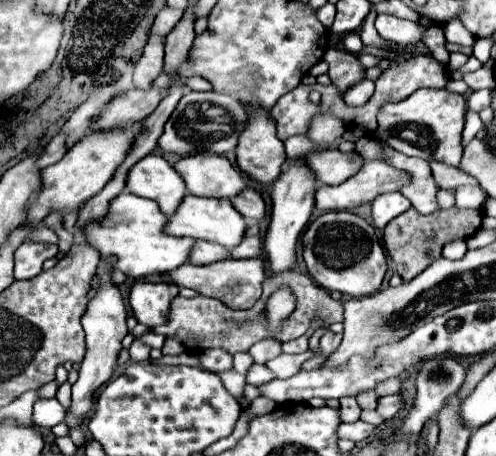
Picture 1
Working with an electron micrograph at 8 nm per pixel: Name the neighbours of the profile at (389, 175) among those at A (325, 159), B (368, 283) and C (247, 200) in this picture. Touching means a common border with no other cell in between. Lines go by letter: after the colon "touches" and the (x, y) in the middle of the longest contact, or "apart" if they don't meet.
A: touches (344, 180)
B: touches (337, 210)
C: apart

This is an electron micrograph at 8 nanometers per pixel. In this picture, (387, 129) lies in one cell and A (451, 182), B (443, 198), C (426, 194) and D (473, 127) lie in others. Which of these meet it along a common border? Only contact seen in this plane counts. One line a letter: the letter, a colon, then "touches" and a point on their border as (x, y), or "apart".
A: touches (446, 163)
B: apart
C: touches (406, 154)
D: touches (463, 129)

